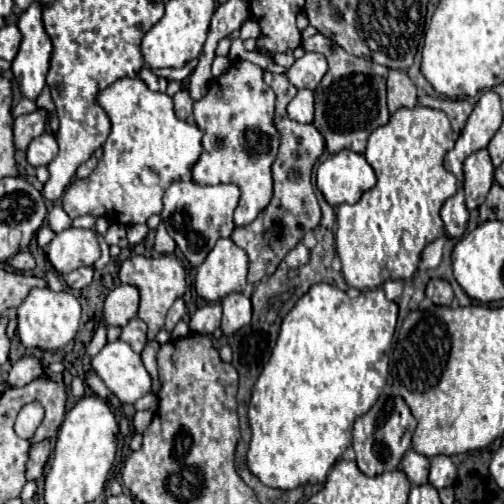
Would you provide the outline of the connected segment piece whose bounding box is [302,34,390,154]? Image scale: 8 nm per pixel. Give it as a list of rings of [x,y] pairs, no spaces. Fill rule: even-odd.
[[[316,34],[312,38],[302,40],[302,48],[306,52],[324,54],[328,60],[328,72],[324,74],[322,82],[314,90],[314,126],[324,136],[326,150],[336,154],[344,148],[352,152],[364,152],[366,140],[370,132],[388,122],[390,112],[386,108],[386,76],[388,70],[380,64],[372,64],[364,58],[348,54],[344,48],[332,44],[328,38]],[[346,126],[350,126],[346,130]]]

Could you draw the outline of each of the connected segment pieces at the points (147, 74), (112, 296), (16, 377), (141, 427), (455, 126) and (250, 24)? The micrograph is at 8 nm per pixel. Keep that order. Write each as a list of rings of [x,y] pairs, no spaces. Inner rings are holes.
[[[144,66],[138,76],[144,80],[144,84],[146,84],[150,90],[154,90],[154,92],[164,92],[164,90],[166,90],[166,80],[154,76],[148,66]]]
[[[118,284],[104,300],[104,320],[108,326],[124,326],[138,312],[140,294],[134,286]]]
[[[24,356],[16,362],[16,370],[8,374],[8,388],[20,388],[32,382],[34,378],[44,378],[44,366],[36,356]]]
[[[137,411],[132,421],[135,432],[142,434],[152,421],[153,415],[151,411]]]
[[[428,94],[418,96],[418,104],[420,106],[430,106],[430,108],[438,108],[438,110],[446,112],[446,116],[452,122],[452,130],[456,134],[464,128],[466,120],[468,120],[468,116],[470,116],[470,112],[474,108],[466,98],[452,100],[452,98],[436,98],[436,96],[428,96]]]
[[[250,18],[250,20],[246,20],[244,24],[242,24],[242,28],[240,28],[240,38],[242,40],[246,40],[246,38],[258,38],[260,36],[260,28],[258,28],[258,24]]]

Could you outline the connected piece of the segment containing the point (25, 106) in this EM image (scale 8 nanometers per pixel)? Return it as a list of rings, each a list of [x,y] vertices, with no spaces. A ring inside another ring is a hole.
[[[22,98],[22,100],[16,104],[16,108],[12,110],[12,116],[18,118],[18,116],[30,114],[30,112],[34,112],[34,110],[36,110],[36,102],[34,102],[34,100],[28,100],[28,98]]]

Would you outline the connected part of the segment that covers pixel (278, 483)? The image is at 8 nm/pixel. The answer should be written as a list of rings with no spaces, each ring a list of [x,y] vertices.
[[[314,284],[296,304],[294,308],[284,316],[280,332],[278,332],[278,340],[276,346],[272,350],[272,356],[268,360],[268,364],[264,366],[262,374],[258,376],[254,388],[252,388],[252,396],[250,404],[248,404],[248,418],[250,418],[251,440],[250,450],[248,450],[248,468],[254,476],[260,478],[262,484],[272,486],[272,488],[280,488],[280,490],[292,490],[298,488],[302,484],[320,484],[326,480],[328,470],[332,468],[332,464],[346,452],[346,448],[352,444],[352,428],[354,428],[354,420],[358,416],[362,416],[364,412],[368,412],[372,408],[372,404],[378,400],[386,378],[389,374],[390,352],[392,352],[392,336],[396,330],[396,316],[398,316],[398,304],[386,300],[384,290],[376,288],[376,290],[364,290],[360,296],[350,298],[344,290],[336,288],[334,284]]]

